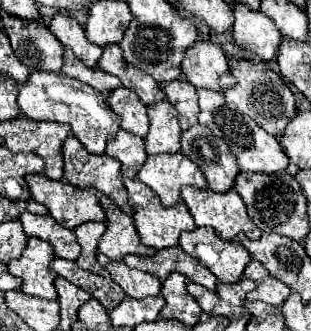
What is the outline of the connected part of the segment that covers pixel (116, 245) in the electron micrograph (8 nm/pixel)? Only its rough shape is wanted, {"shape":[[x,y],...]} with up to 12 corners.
{"shape":[[106,195],[106,233],[98,251],[114,261],[154,255],[142,245],[134,219]]}

